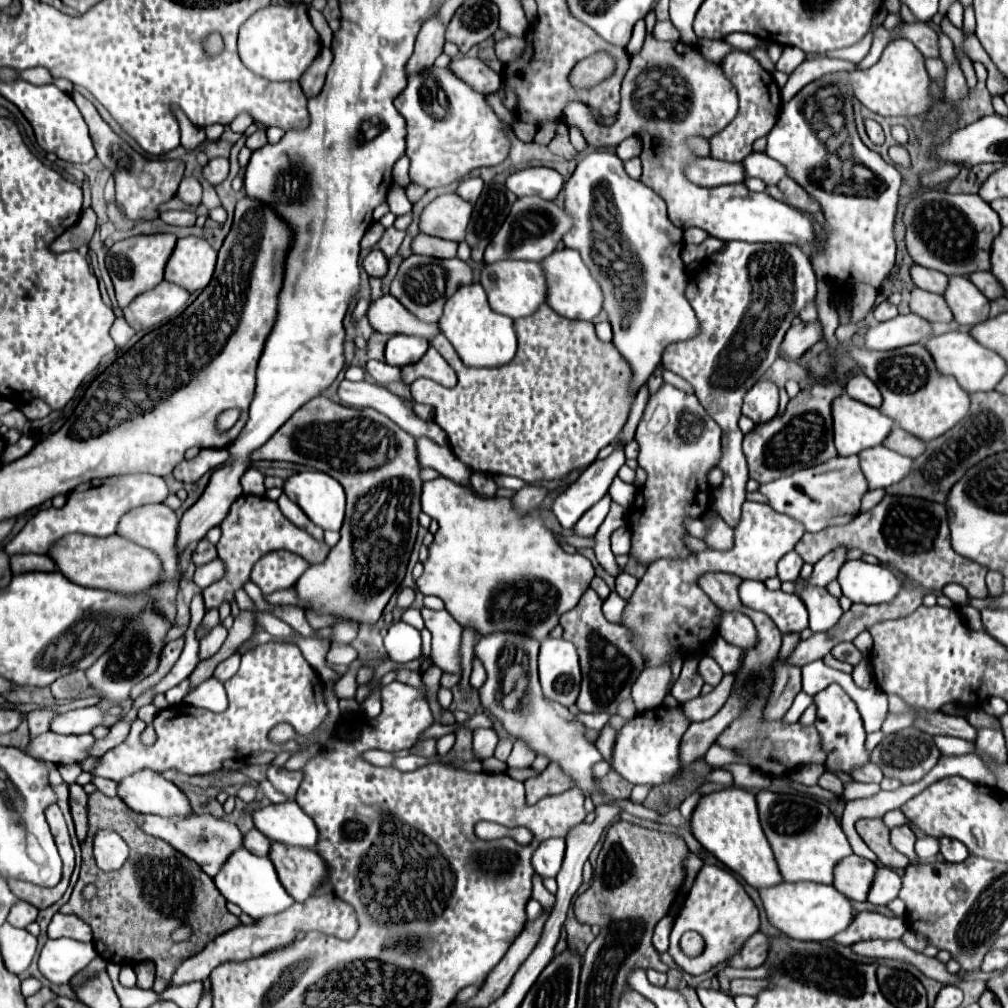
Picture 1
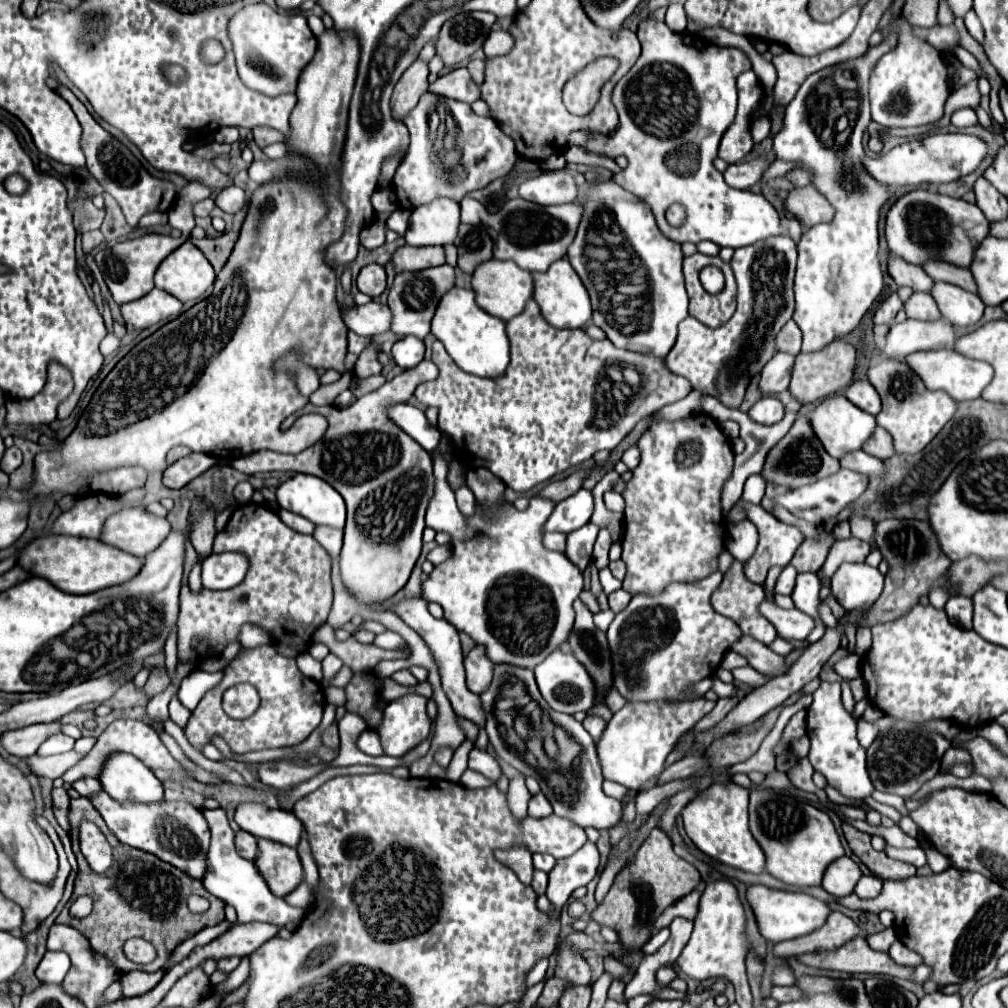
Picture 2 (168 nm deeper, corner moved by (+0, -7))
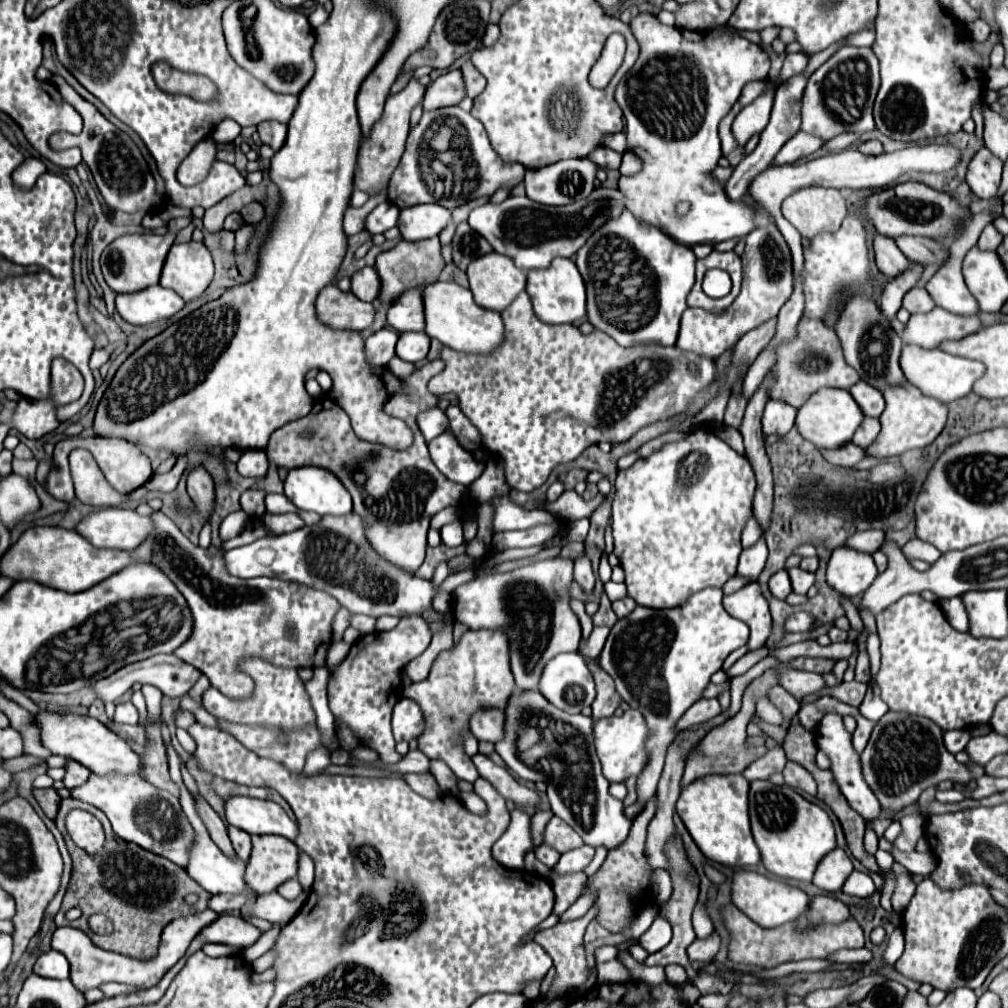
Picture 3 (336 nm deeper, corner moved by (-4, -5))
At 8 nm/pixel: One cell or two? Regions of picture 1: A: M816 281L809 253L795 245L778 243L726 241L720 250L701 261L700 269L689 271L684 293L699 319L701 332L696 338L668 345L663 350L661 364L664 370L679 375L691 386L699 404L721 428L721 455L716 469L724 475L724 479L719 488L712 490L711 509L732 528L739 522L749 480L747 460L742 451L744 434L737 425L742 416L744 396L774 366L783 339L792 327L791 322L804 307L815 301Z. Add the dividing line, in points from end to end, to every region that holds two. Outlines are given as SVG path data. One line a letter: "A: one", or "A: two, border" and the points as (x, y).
A: one

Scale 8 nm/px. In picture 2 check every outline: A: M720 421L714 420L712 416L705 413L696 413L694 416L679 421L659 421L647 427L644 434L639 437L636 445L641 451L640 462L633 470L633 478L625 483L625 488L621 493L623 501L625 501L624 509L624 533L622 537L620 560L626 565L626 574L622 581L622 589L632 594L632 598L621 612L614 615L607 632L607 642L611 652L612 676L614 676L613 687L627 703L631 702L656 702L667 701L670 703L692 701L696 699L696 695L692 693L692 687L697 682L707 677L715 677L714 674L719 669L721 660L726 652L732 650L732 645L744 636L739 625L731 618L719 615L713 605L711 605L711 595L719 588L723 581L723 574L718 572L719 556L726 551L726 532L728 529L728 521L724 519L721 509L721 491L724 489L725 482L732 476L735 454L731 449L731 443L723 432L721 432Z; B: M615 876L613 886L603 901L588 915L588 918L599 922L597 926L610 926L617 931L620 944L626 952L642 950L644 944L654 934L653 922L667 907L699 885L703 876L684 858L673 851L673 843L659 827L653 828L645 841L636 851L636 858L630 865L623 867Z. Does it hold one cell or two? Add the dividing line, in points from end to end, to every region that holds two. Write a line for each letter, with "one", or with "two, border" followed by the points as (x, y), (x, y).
A: two, border (717, 571), (688, 583), (671, 582), (657, 594), (635, 594), (632, 596)
B: one

